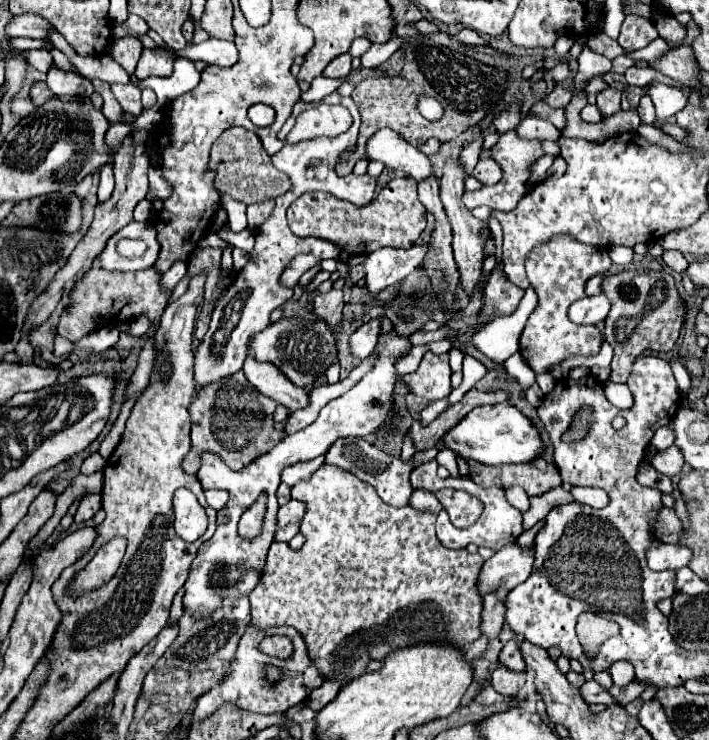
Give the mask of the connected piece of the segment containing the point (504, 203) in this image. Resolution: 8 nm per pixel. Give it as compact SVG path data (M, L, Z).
M506 131L504 135L500 135L498 143L490 149L490 157L502 167L502 179L496 185L490 187L482 187L478 191L464 191L464 205L468 211L486 205L490 209L498 209L498 211L512 211L512 207L516 207L516 203L522 199L522 185L528 181L530 177L530 167L532 163L536 163L540 157L544 157L542 151L542 143L538 139L522 139L516 135L516 131Z

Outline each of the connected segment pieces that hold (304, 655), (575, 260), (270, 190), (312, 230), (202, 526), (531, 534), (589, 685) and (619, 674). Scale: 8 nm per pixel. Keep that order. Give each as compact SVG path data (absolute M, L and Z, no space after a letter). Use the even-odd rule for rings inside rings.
M248 623L236 655L230 661L230 671L224 675L222 683L218 683L214 689L210 689L204 697L198 699L196 705L196 713L194 713L194 721L204 719L206 715L210 715L210 711L214 711L214 707L220 707L222 703L238 703L238 707L246 709L246 711L254 711L254 713L284 713L290 707L306 701L306 697L324 683L324 677L318 673L318 669L314 667L312 659L308 657L308 647L304 643L304 637L294 629L294 627L268 627L268 629L258 629L256 625ZM266 635L286 635L292 639L294 643L294 657L290 659L272 659L268 655L262 655L258 651L258 643L260 639L264 639ZM274 663L274 667L278 667L282 671L282 679L278 683L268 683L266 681L266 665Z
M554 235L550 241L534 247L526 257L526 275L538 295L538 305L526 321L520 337L520 353L534 373L546 373L554 363L570 355L596 355L603 338L594 325L570 323L566 311L570 303L584 297L584 283L598 275L608 273L612 261L606 249L590 247L572 235Z
M228 127L212 145L210 169L216 171L216 189L220 195L234 197L246 205L276 199L290 189L290 179L274 169L270 155L264 151L258 137L244 127Z
M410 177L392 179L366 207L354 207L326 191L308 191L288 209L288 225L298 237L320 237L332 241L350 255L368 255L380 247L412 247L426 227L426 209L416 195L418 183Z
M185 488L177 489L173 497L174 529L186 541L194 543L208 529L204 509L198 509L196 496Z
M544 521L538 522L532 529L525 531L519 538L518 544L522 548L530 547L534 543L535 536L539 529L543 527Z
M586 681L582 687L582 697L586 699L586 703L604 703L604 705L612 705L614 703L614 697L608 693L606 687L602 687L598 681Z
M616 661L608 671L612 675L612 681L620 687L624 687L626 683L630 683L634 679L634 667L628 661Z

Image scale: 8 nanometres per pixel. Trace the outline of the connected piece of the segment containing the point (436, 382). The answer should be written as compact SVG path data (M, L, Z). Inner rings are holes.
M428 351L420 367L414 373L404 375L404 381L414 395L420 395L428 401L436 401L450 395L450 375L452 371L448 365L448 355L434 355Z

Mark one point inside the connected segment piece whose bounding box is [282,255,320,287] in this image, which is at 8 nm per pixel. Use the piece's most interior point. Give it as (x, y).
(297, 267)

